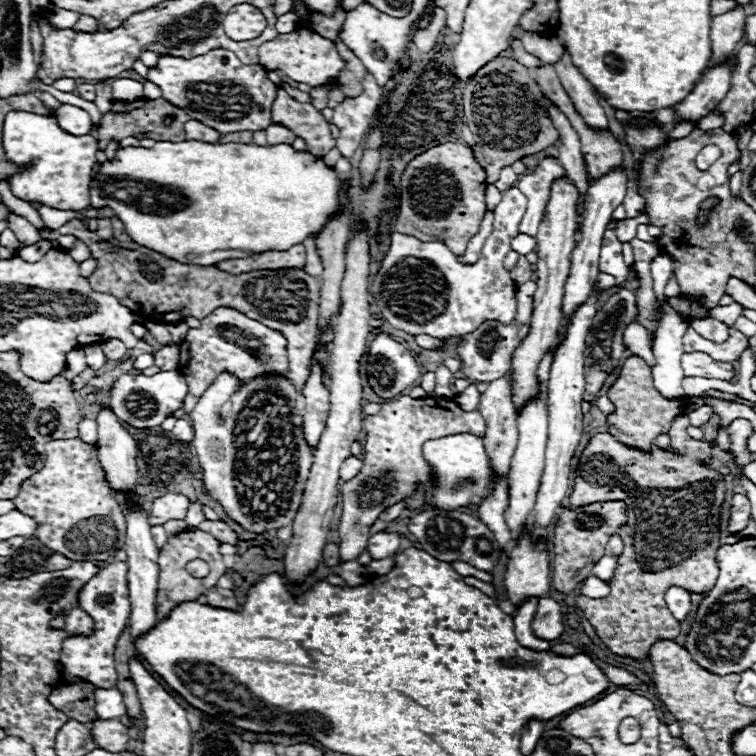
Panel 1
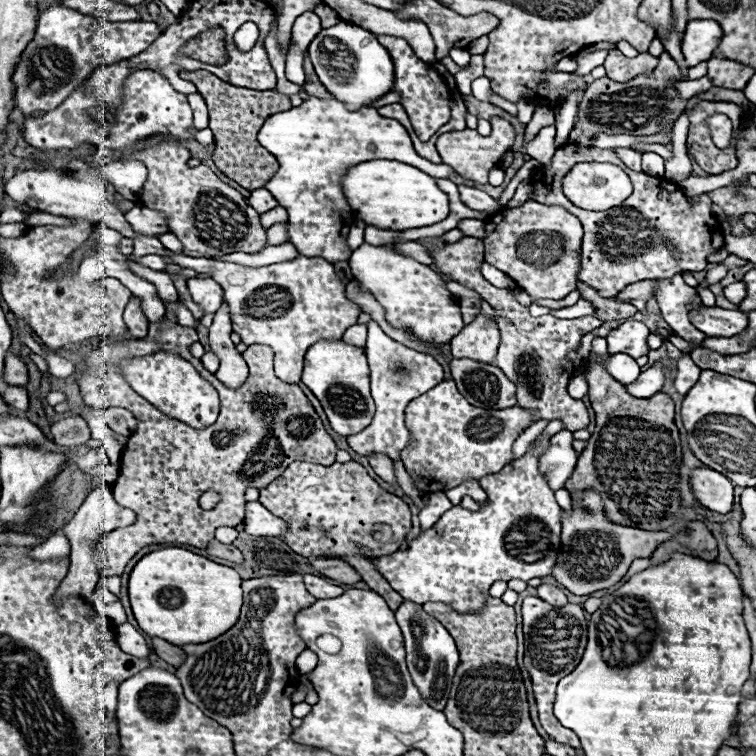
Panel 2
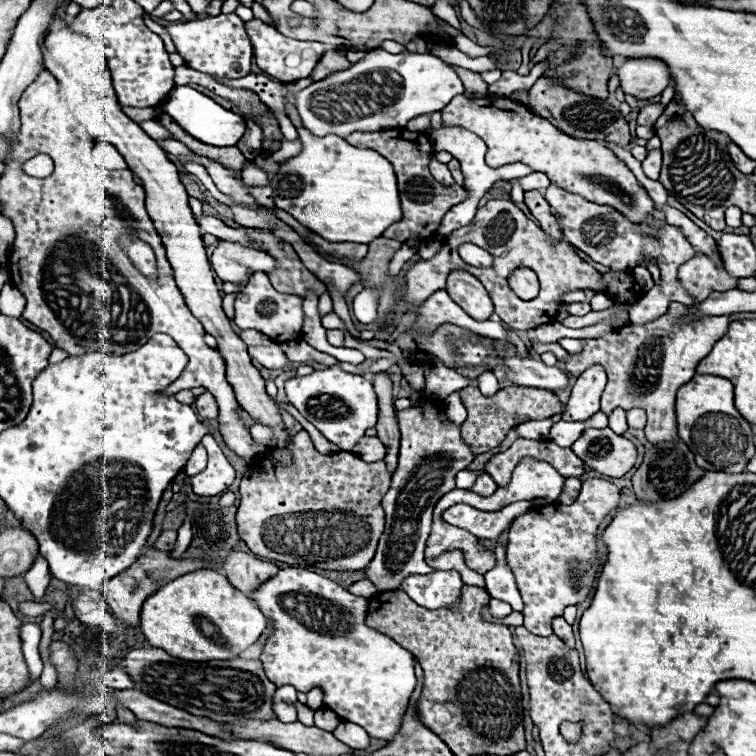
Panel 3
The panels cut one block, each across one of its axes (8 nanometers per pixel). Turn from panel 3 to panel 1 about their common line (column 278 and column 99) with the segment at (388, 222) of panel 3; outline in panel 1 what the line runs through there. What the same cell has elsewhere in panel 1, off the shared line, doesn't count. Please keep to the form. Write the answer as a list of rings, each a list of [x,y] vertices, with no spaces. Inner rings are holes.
[[[184,140],[184,142],[156,142],[154,148],[120,148],[116,152],[114,160],[106,160],[96,178],[92,180],[90,186],[90,206],[92,208],[112,208],[114,216],[118,216],[124,224],[126,234],[138,242],[140,246],[154,248],[154,252],[162,252],[164,256],[170,256],[174,260],[182,260],[186,264],[202,264],[202,266],[212,266],[222,260],[230,258],[246,258],[254,252],[264,252],[264,250],[282,250],[282,248],[292,248],[294,244],[302,244],[308,234],[320,232],[322,226],[326,224],[328,216],[336,210],[338,206],[338,178],[336,172],[330,170],[322,156],[312,156],[310,152],[294,152],[290,144],[276,144],[276,146],[256,146],[256,144],[208,144],[208,142],[198,142],[198,140]]]

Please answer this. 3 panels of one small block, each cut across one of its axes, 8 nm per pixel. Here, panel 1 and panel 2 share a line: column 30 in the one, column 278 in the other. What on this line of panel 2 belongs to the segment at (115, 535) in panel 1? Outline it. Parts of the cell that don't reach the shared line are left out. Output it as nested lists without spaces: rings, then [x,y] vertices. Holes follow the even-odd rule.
[[[350,460],[346,464],[332,464],[332,466],[320,466],[310,462],[292,462],[276,480],[272,480],[266,488],[260,490],[260,502],[278,518],[282,518],[288,524],[288,530],[282,534],[282,540],[300,556],[304,558],[336,558],[346,564],[350,564],[360,576],[362,582],[368,584],[368,588],[376,594],[380,594],[390,610],[396,610],[402,604],[402,596],[390,588],[390,584],[384,580],[384,576],[376,570],[374,560],[380,556],[388,556],[398,550],[400,542],[406,538],[408,530],[412,528],[410,522],[410,508],[408,504],[380,488],[364,470],[362,464]]]

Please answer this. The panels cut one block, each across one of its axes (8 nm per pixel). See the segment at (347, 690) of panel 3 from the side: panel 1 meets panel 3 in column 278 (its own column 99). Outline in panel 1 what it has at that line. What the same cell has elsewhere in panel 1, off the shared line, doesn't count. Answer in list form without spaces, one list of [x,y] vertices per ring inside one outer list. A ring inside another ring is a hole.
[[[112,562],[102,568],[94,578],[90,578],[82,590],[78,592],[78,606],[92,616],[94,632],[90,636],[76,634],[68,636],[62,644],[60,662],[66,666],[64,674],[68,680],[74,676],[92,682],[100,688],[114,688],[116,686],[116,668],[114,668],[114,648],[116,640],[122,634],[124,626],[130,618],[130,600],[128,600],[128,582],[126,582],[126,562]]]

